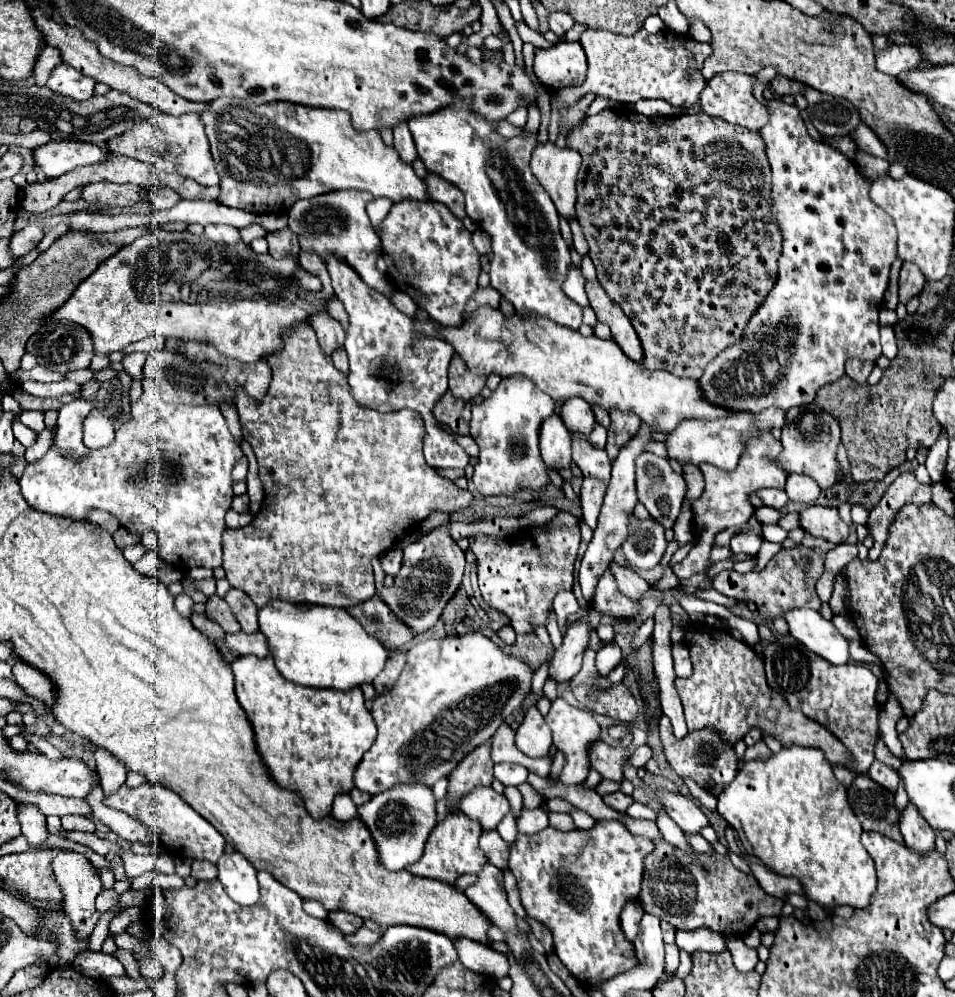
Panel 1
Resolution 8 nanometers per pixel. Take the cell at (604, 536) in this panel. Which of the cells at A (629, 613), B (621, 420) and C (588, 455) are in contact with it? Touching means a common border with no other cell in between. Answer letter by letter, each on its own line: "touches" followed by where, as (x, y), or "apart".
A: touches (596, 585)
B: touches (627, 442)
C: touches (610, 472)

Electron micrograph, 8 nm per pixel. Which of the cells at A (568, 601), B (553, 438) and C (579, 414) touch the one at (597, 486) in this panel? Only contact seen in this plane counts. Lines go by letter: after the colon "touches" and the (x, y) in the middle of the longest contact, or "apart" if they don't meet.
A: apart
B: apart
C: apart

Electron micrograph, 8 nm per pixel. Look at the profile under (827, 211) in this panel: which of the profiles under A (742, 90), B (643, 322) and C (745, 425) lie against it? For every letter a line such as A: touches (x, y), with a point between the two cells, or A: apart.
A: touches (766, 117)
B: touches (778, 259)
C: touches (761, 411)

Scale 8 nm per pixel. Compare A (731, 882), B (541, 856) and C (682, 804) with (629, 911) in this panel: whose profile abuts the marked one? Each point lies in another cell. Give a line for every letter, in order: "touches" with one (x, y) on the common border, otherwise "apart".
A: touches (641, 905)
B: touches (620, 919)
C: apart

